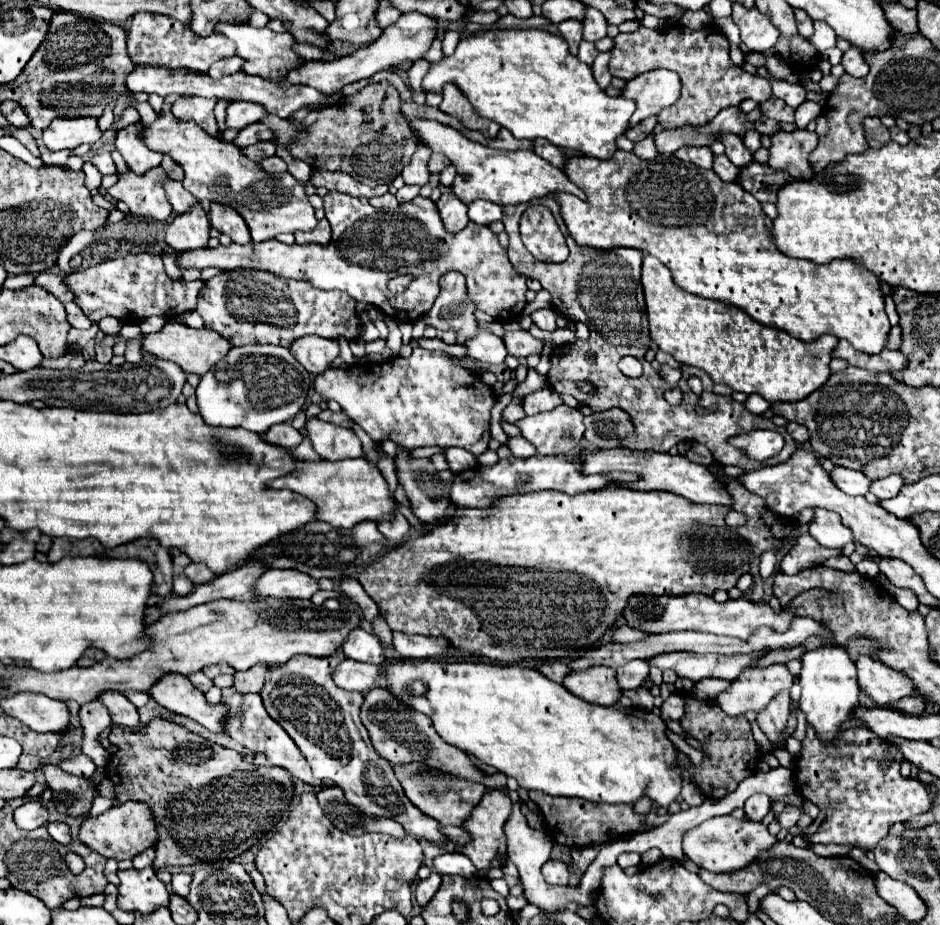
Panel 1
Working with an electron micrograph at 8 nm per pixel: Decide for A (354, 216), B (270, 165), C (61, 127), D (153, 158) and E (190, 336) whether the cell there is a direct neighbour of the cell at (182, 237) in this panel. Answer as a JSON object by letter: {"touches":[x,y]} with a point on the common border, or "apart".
{"A":{"touches":[192,249]},"B":"apart","C":"apart","D":"apart","E":"apart"}

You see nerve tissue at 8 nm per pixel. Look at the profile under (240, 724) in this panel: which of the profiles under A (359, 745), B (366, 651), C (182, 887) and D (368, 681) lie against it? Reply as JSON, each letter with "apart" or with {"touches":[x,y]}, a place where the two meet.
{"A":{"touches":[288,735]},"B":"apart","C":"apart","D":"apart"}

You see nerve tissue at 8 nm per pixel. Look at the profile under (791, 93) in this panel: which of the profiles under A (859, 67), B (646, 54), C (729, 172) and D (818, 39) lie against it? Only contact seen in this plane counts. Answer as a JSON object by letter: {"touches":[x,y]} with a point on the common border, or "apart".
{"A":"apart","B":{"touches":[767,79]},"C":"apart","D":"apart"}

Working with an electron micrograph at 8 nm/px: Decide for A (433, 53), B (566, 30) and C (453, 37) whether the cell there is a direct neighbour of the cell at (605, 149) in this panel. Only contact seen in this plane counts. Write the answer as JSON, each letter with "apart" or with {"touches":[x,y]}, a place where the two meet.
{"A":{"touches":[439,61]},"B":{"touches":[567,45]},"C":{"touches":[455,47]}}

